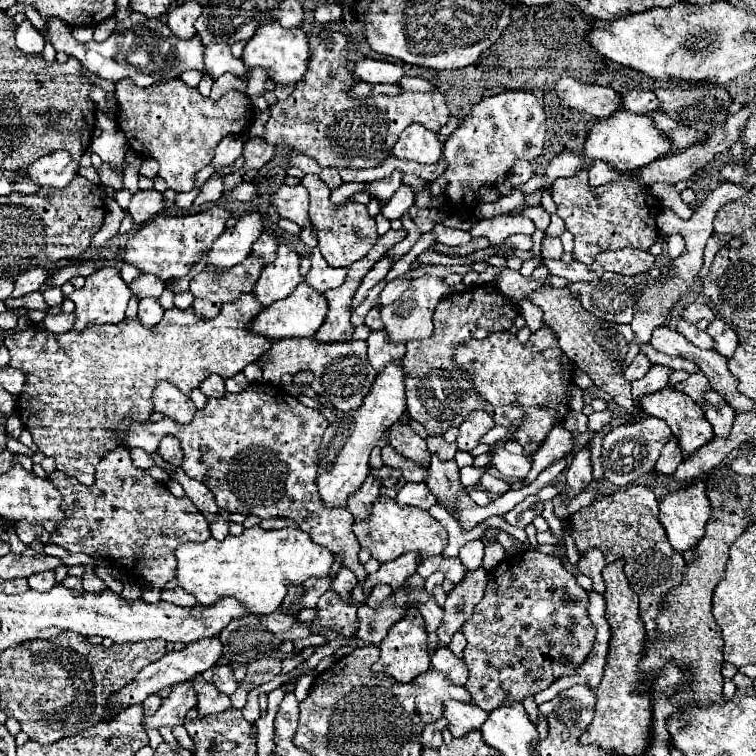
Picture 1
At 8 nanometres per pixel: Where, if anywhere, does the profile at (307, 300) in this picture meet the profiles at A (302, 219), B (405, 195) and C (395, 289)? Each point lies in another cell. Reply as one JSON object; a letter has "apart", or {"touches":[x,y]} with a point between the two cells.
{"A":"apart","B":"apart","C":"apart"}

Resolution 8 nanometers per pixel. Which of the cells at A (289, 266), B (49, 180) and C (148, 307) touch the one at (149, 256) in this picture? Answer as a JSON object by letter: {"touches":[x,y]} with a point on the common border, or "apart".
{"A":"apart","B":"apart","C":"apart"}

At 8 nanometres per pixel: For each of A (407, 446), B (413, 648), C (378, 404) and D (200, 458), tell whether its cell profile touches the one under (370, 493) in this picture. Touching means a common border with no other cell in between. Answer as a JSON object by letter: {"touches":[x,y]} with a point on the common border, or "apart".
{"A":"apart","B":"apart","C":{"touches":[356,489]},"D":{"touches":[350,512]}}

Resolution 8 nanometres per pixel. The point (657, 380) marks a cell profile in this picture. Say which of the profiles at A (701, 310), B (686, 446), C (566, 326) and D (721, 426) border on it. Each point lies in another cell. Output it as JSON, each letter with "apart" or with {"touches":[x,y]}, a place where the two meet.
{"A":"apart","B":{"touches":[649,394]},"C":{"touches":[632,397]},"D":"apart"}

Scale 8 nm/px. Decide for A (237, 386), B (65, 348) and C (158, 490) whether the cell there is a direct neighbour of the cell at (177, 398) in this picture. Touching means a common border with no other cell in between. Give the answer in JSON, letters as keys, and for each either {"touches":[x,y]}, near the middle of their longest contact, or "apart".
{"A":"apart","B":{"touches":[168,382]},"C":"apart"}

